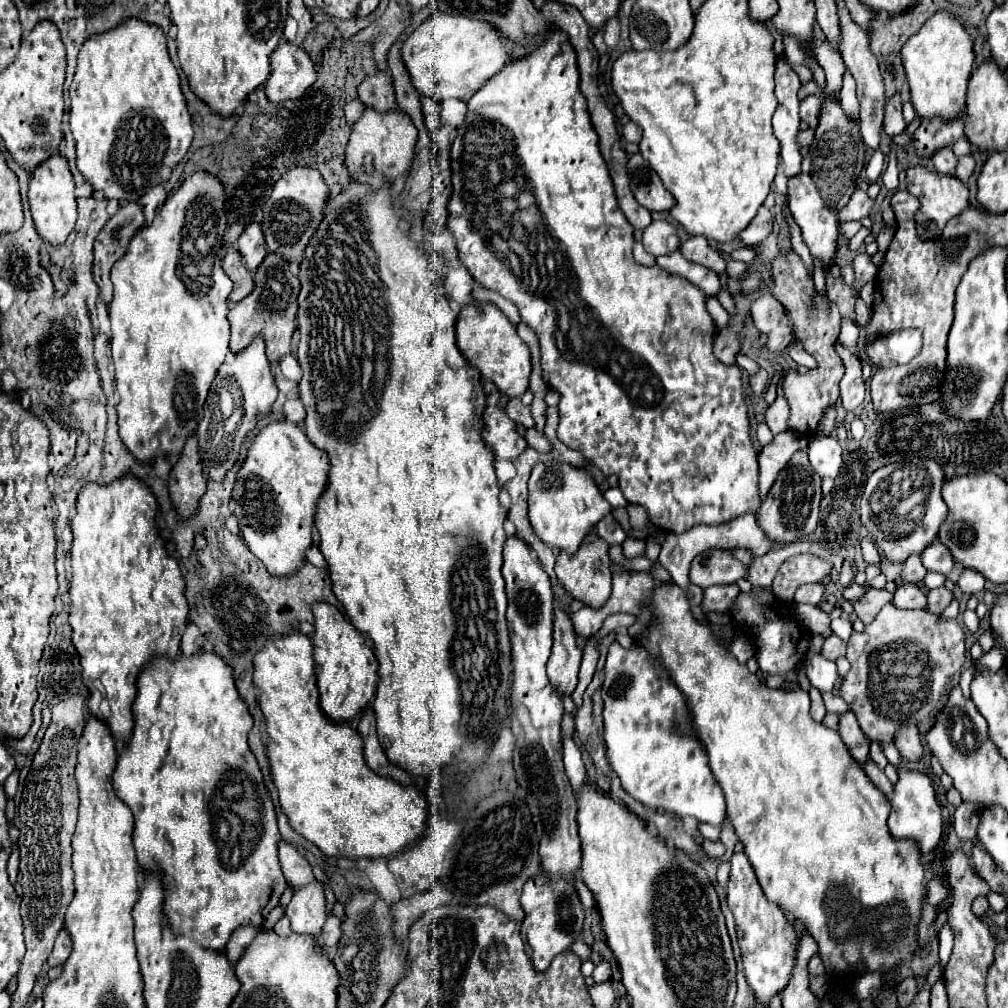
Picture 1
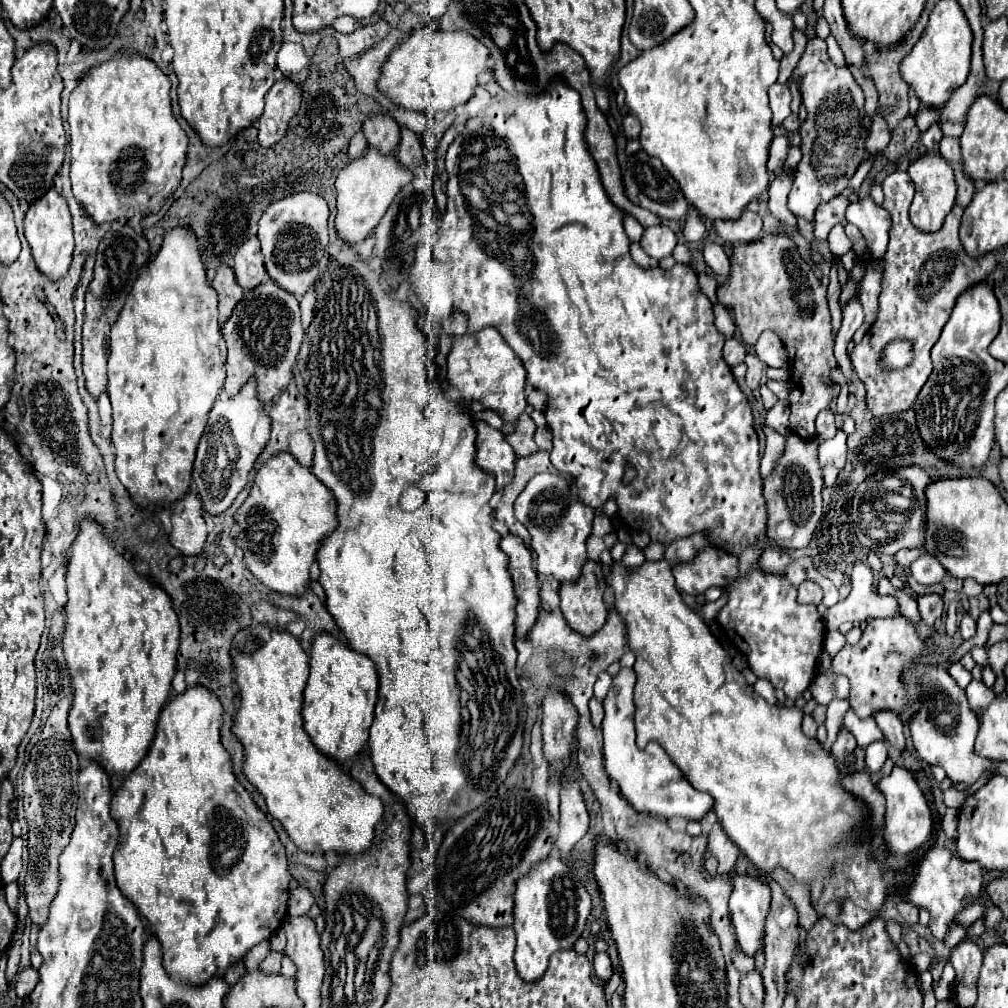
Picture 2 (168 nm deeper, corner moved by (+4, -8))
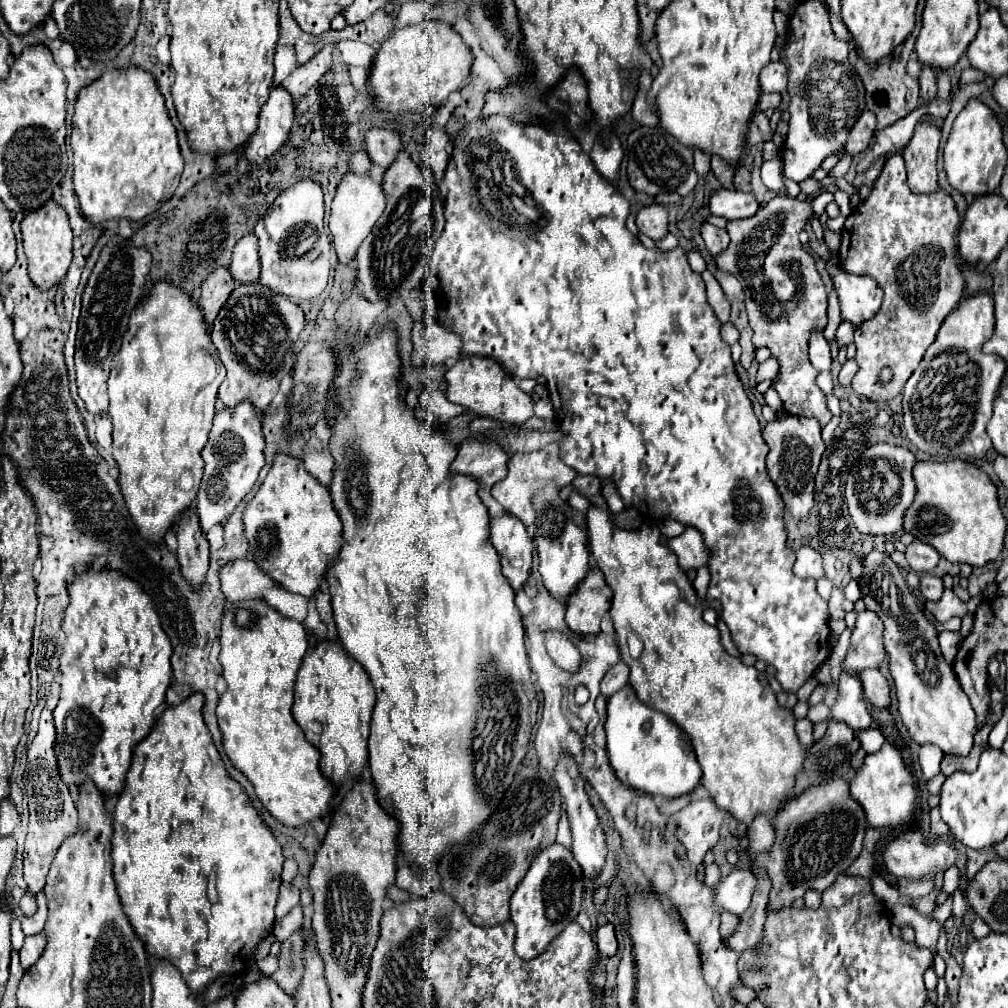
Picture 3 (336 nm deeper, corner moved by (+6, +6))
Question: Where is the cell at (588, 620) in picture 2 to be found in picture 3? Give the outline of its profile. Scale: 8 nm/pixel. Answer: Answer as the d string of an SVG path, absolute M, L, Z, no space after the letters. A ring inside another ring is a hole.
M591 568L589 576L577 586L577 592L567 600L567 626L571 628L573 634L577 636L589 636L589 634L597 634L601 632L599 624L603 614L611 608L611 600L613 600L613 590L607 586L605 576L599 572L599 568Z

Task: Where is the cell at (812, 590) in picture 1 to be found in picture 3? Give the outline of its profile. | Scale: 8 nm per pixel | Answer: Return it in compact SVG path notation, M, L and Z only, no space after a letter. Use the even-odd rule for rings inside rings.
M803 546L797 550L797 562L795 562L795 574L801 578L815 578L819 580L823 576L823 560L821 554L811 548L811 546Z

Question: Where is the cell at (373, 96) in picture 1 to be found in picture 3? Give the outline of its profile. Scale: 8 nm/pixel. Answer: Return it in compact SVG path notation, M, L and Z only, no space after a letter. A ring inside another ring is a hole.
M369 130L365 136L365 150L375 166L387 170L401 152L401 140L391 130Z

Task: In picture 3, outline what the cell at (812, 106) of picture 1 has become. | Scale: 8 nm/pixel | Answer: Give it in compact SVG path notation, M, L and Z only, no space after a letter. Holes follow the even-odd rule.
M759 92L759 100L757 100L757 108L759 110L767 110L767 108L771 108L771 110L775 110L777 106L779 106L779 102L781 102L781 96L779 94L767 94L767 92Z

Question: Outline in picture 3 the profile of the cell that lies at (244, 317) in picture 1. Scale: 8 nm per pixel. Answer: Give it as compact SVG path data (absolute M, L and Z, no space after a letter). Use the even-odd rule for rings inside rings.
M259 282L237 286L211 326L211 340L227 370L219 388L223 408L233 408L249 400L255 412L263 414L277 394L283 376L287 376L295 364L293 348L303 328L303 310L289 298L271 292Z

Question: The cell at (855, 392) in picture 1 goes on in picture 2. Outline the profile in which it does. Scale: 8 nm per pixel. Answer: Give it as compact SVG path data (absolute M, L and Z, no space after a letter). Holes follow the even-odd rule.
M833 255L831 264L832 269L830 271L830 282L827 286L827 302L829 302L829 310L831 310L831 316L833 316L833 338L837 336L839 328L841 328L841 308L839 308L839 294L841 294L841 286L839 286L837 268L834 265L836 256Z

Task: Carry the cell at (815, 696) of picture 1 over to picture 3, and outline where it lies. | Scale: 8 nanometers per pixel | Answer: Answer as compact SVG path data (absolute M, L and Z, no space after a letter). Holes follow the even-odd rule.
M803 718L803 720L797 720L795 724L795 732L797 732L797 738L799 738L799 744L809 748L813 744L813 724Z

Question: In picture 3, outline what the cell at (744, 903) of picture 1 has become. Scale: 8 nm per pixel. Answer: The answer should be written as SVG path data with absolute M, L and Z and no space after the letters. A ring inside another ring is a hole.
M733 870L715 888L715 904L739 916L747 910L753 896L755 876L751 870Z

